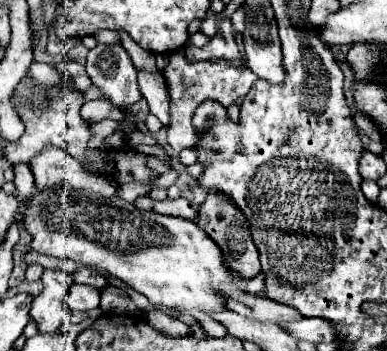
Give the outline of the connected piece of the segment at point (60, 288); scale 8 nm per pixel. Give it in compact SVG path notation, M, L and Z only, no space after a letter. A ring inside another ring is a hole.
M46 269L42 283L44 289L38 297L34 297L30 317L38 323L40 333L54 333L68 321L68 311L62 299L66 297L74 279L62 269Z

